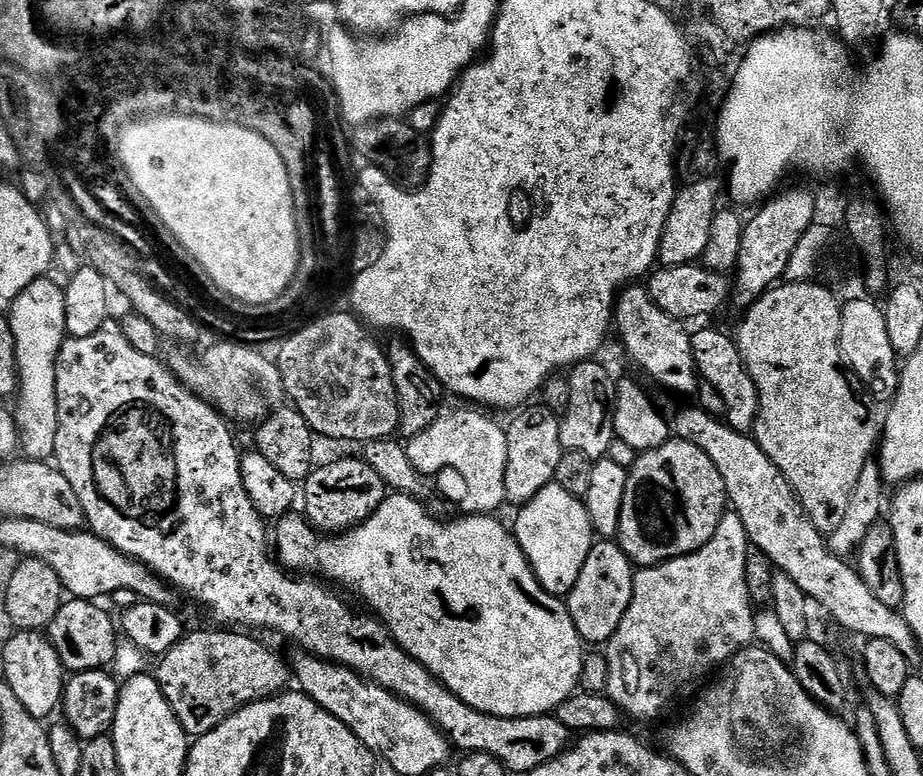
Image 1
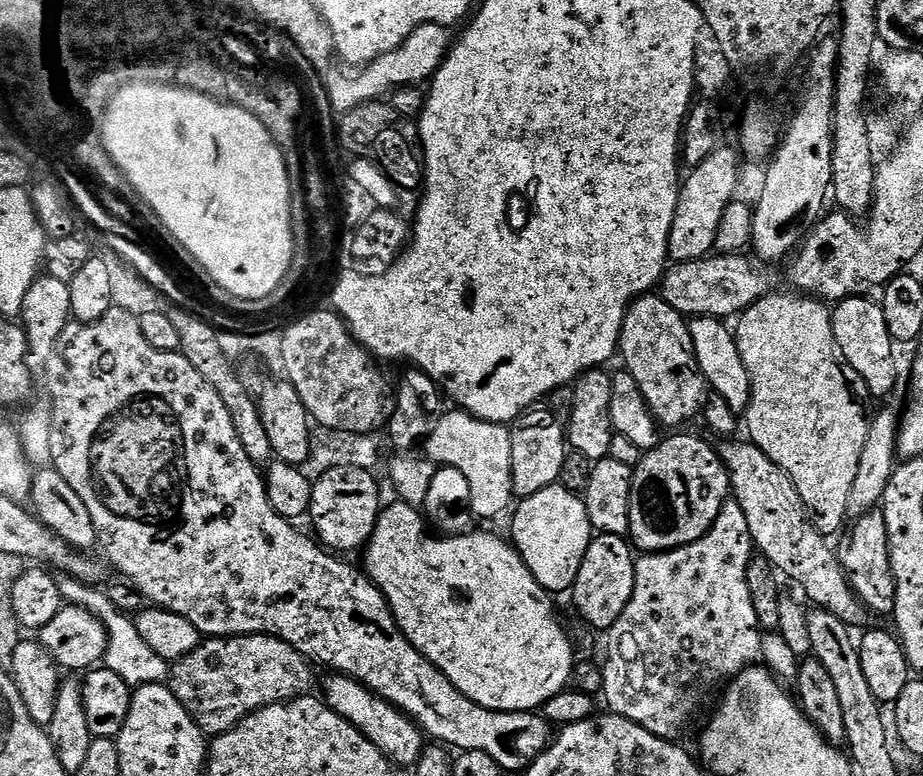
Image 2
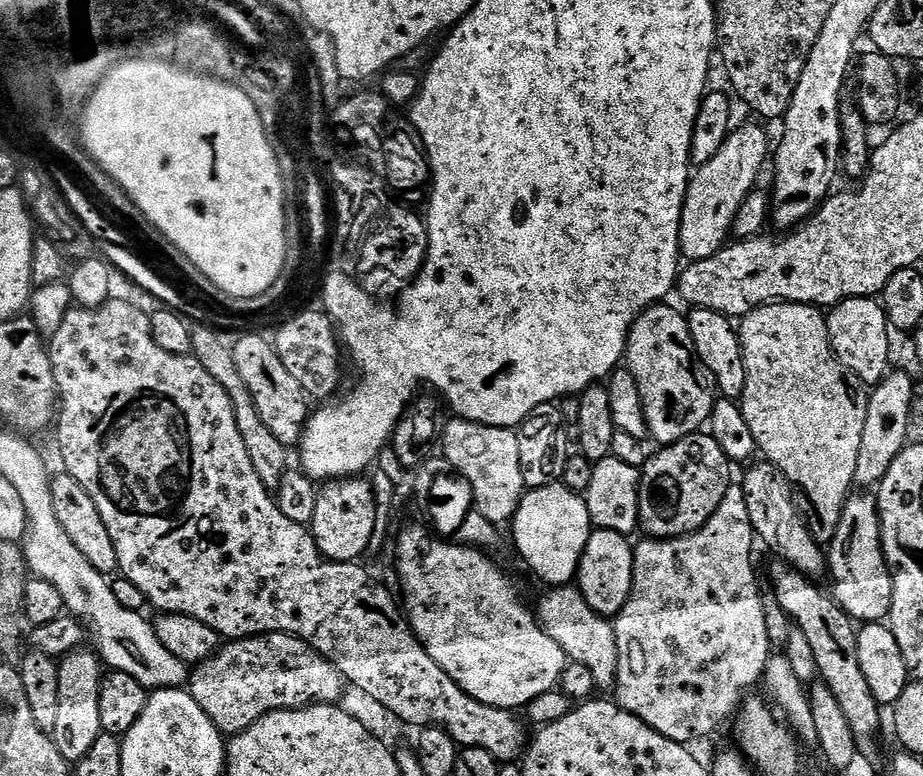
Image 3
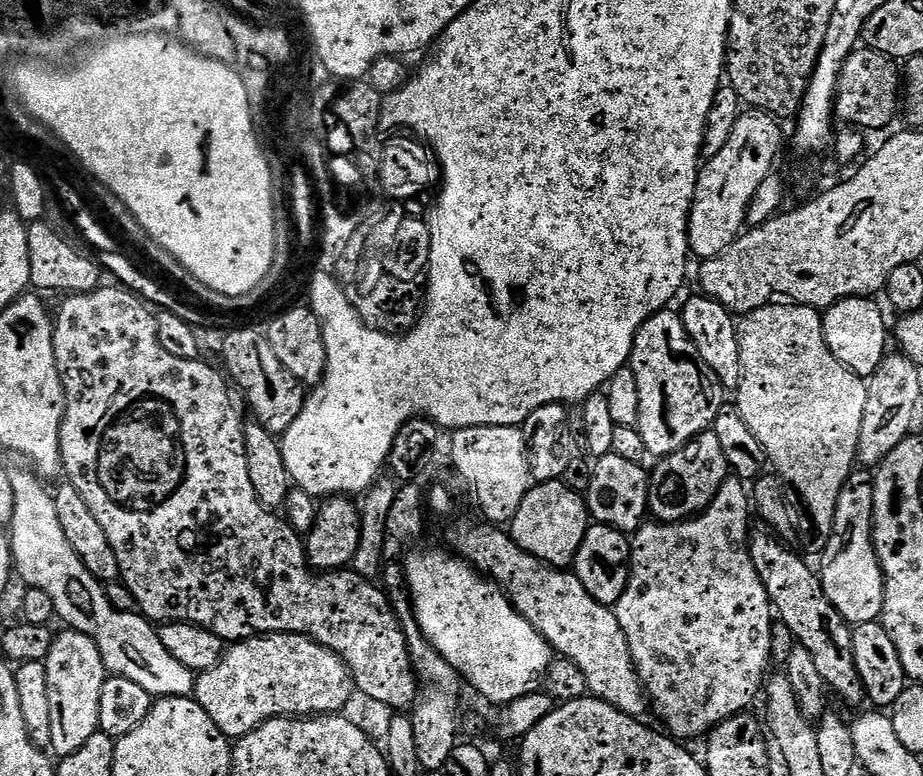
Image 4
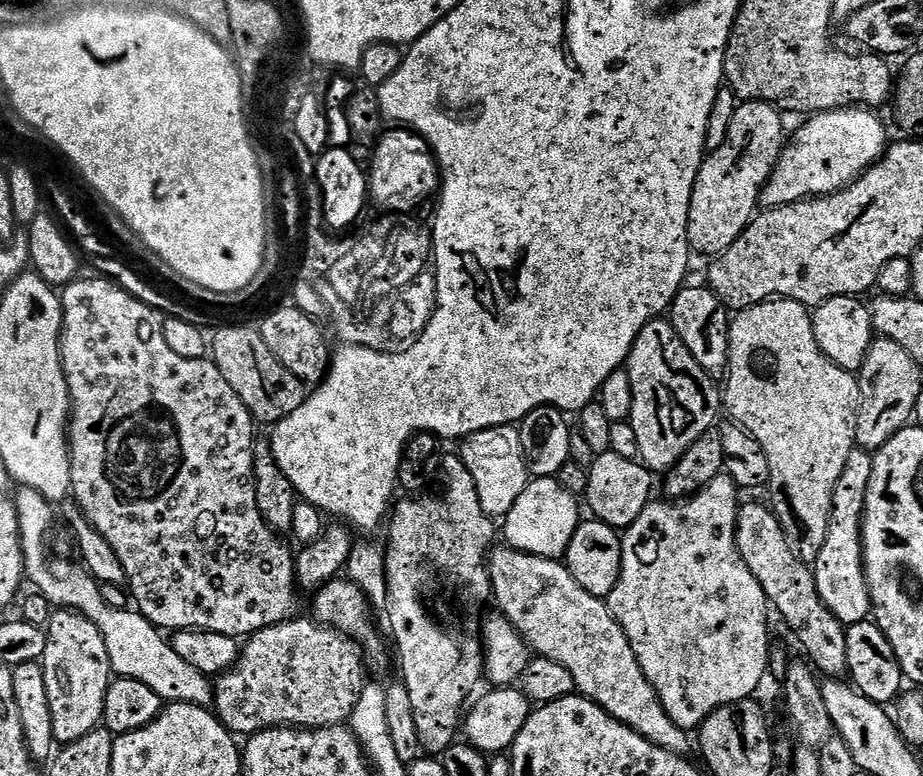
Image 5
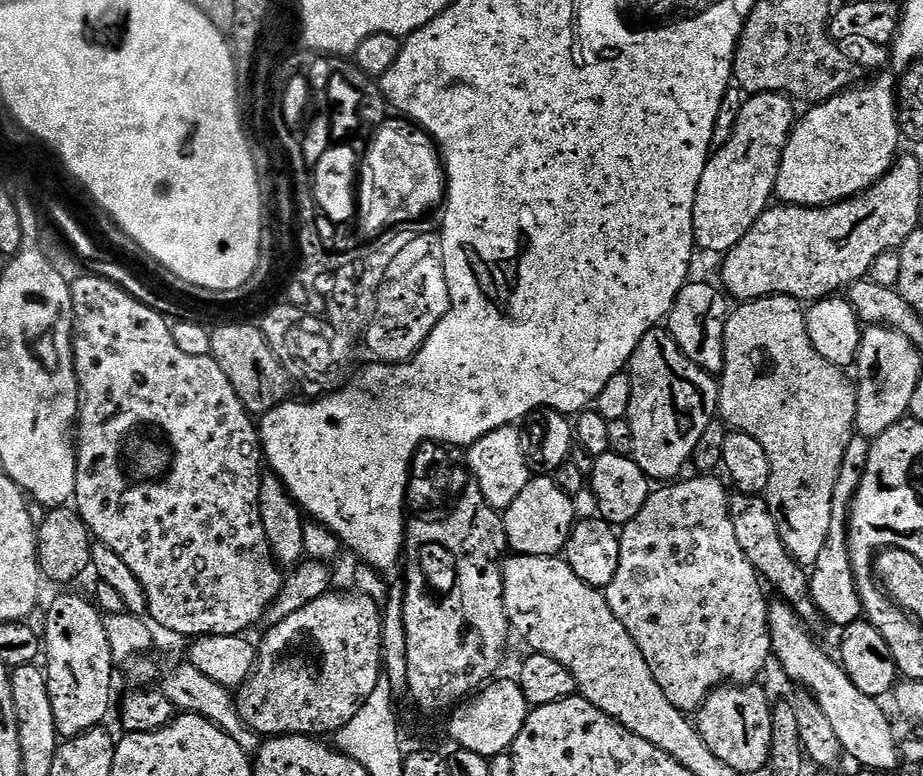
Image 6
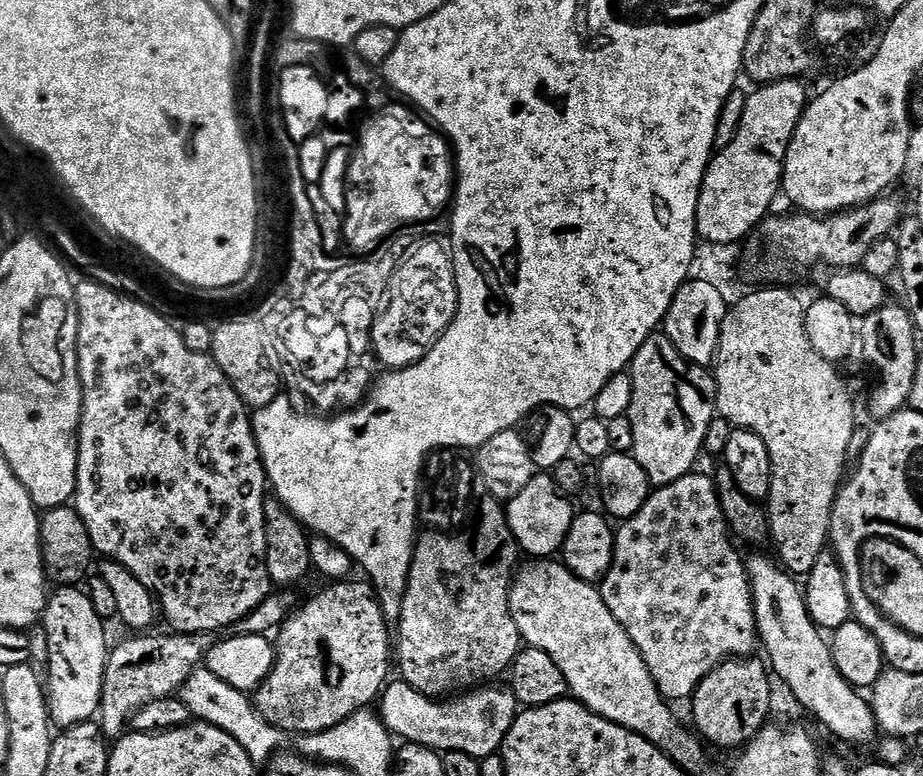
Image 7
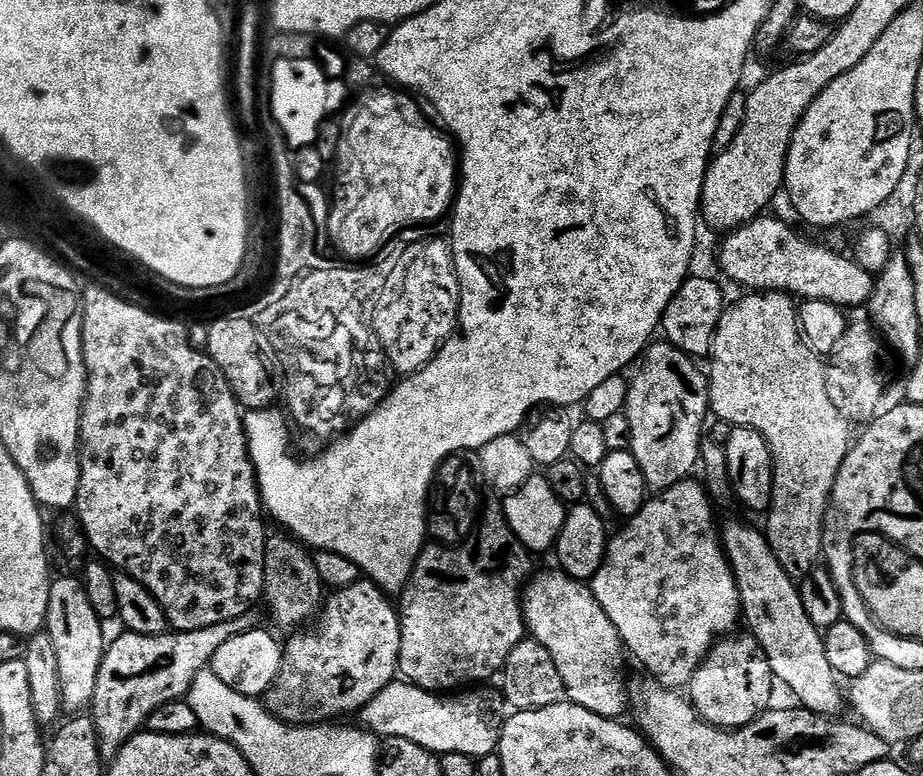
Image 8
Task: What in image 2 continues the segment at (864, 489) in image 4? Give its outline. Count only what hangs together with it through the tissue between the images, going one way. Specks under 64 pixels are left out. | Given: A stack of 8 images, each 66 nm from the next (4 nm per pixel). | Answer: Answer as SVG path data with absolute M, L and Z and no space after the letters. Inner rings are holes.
M875 508L855 521L852 533L844 545L839 545L840 564L848 579L848 585L864 603L869 613L891 617L896 611L896 579L890 562L890 538L886 534L884 511Z

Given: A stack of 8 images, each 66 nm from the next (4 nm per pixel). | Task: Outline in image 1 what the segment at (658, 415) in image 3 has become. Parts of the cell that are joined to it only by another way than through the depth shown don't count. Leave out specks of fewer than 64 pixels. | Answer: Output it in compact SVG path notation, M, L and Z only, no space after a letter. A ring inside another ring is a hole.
M647 287L621 288L614 309L614 328L620 331L620 340L628 356L653 380L668 392L692 392L698 388L698 374L693 362L692 337L681 321L675 320L650 298Z

